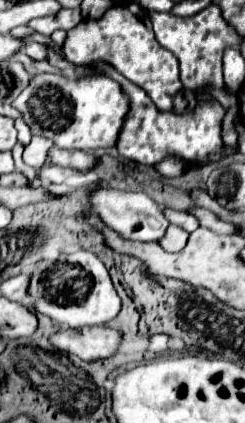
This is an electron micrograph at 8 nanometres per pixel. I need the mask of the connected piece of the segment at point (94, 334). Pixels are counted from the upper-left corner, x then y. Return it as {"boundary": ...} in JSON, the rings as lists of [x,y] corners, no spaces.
{"boundary":[[[104,325],[80,329],[62,327],[58,333],[52,335],[50,341],[56,349],[68,351],[82,361],[96,361],[112,357],[116,353],[122,343],[122,333]]]}

